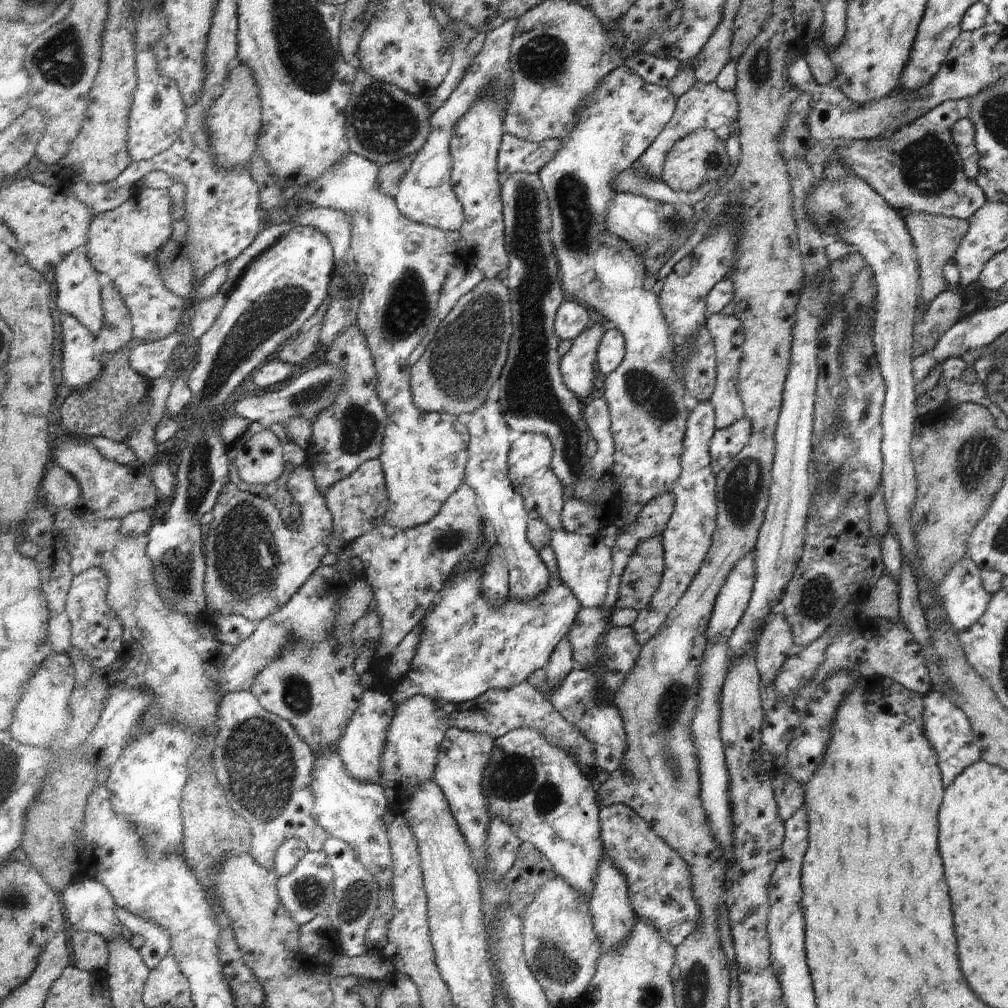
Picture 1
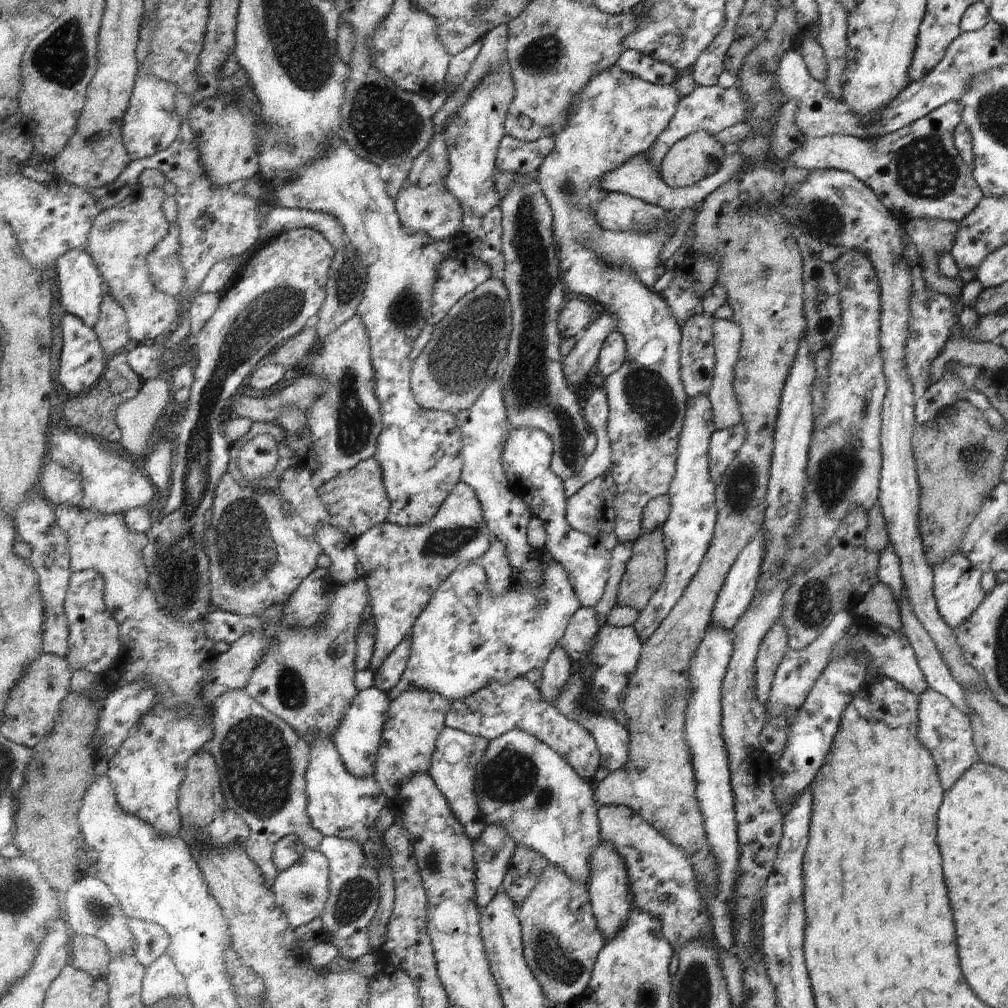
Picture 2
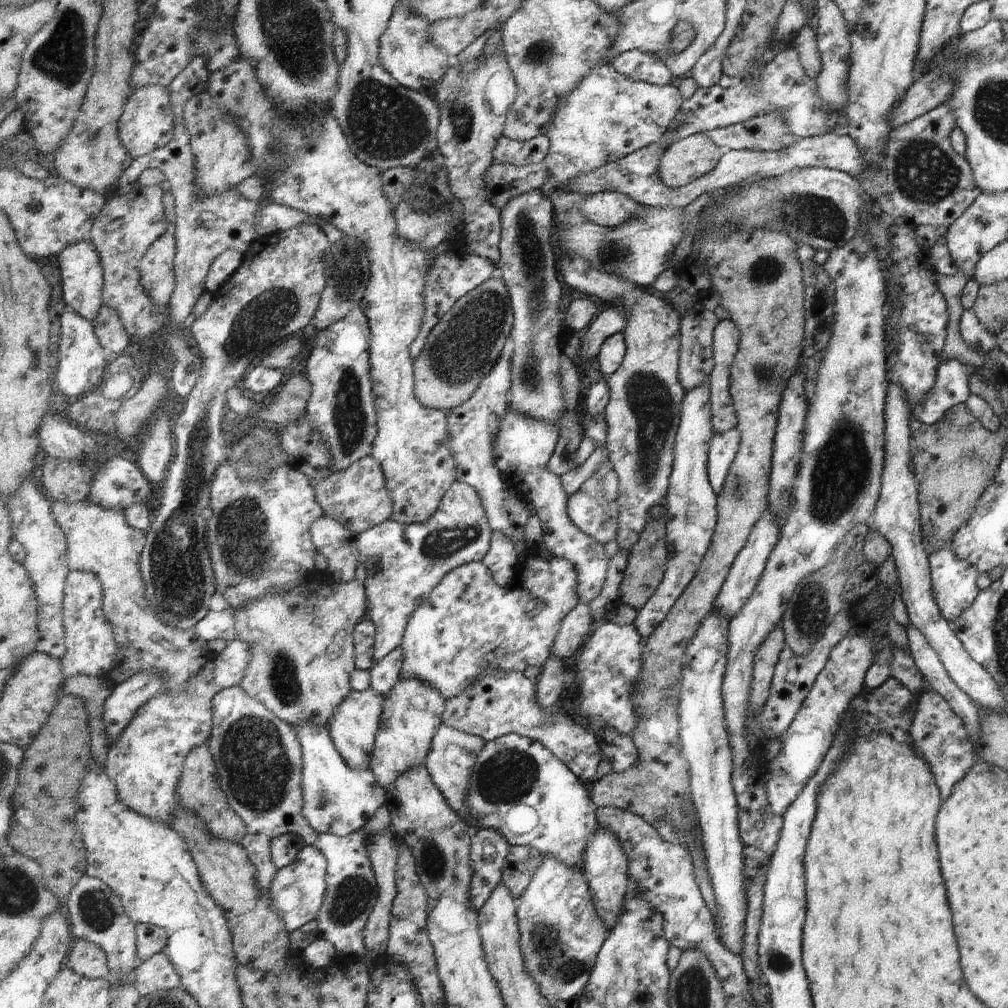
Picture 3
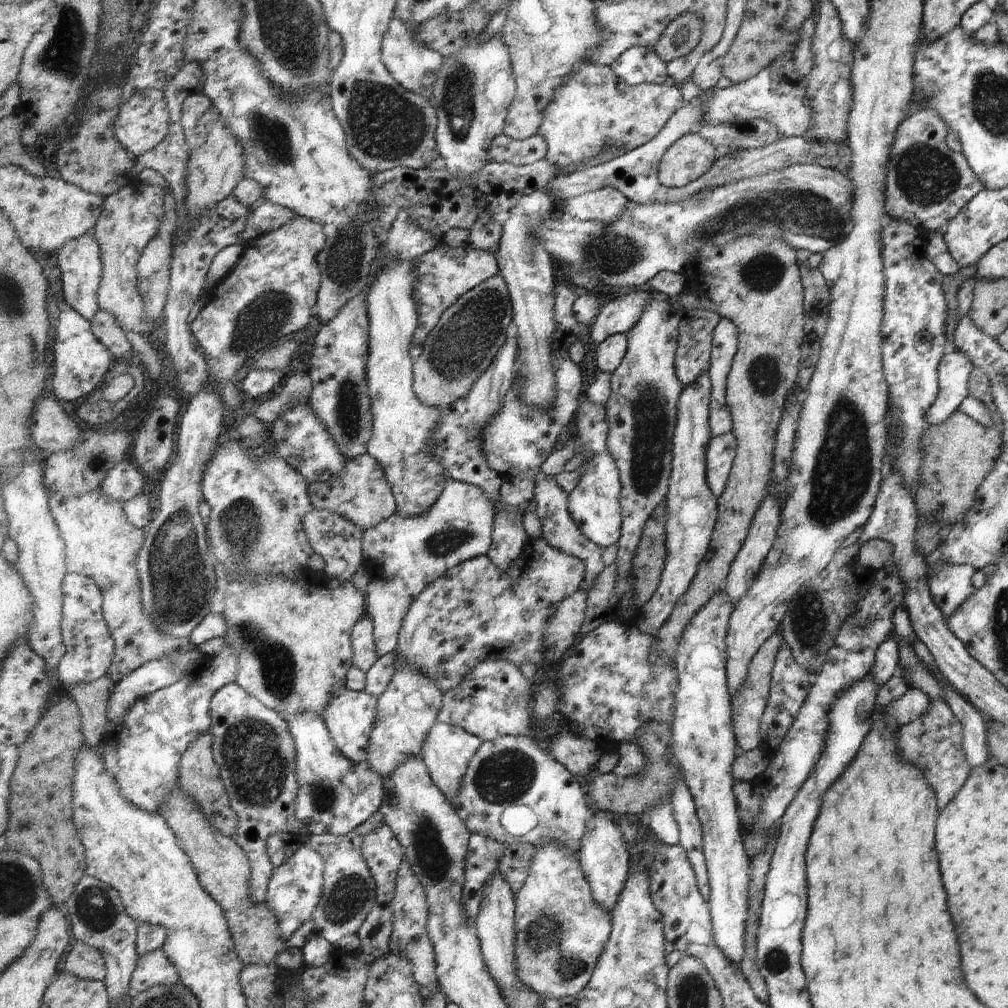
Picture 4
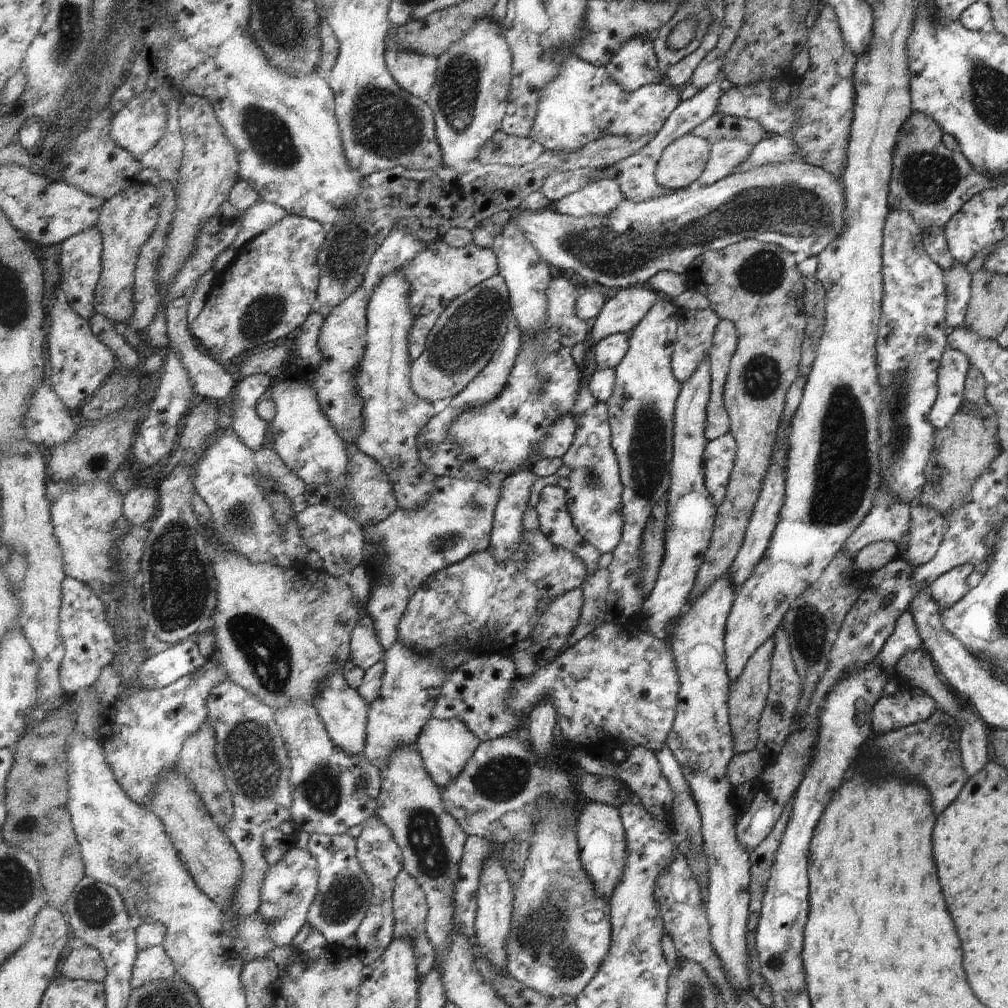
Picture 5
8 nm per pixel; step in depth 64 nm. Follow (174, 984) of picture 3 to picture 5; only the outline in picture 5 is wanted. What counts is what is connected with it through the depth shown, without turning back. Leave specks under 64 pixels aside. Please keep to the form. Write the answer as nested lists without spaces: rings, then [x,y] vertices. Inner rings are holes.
[[[165,945],[138,951],[131,979],[133,990],[141,988],[147,983],[166,981],[178,977],[176,964],[168,953],[169,951]]]

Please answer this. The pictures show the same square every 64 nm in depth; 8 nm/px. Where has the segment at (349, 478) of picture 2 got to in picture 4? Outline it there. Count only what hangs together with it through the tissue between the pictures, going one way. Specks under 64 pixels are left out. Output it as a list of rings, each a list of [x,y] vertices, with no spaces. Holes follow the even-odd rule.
[[[369,453],[347,461],[333,486],[335,488],[331,488],[329,492],[323,492],[323,484],[313,484],[313,500],[316,500],[314,505],[317,509],[344,516],[363,532],[375,528],[397,512],[391,484],[385,478],[383,466]]]

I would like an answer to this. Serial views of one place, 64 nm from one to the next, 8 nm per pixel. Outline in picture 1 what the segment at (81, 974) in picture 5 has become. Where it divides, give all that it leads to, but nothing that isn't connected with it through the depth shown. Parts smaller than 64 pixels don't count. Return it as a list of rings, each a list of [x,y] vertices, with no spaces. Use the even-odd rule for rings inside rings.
[[[73,932],[73,966],[89,971],[107,970],[110,961],[108,943],[102,936],[95,933]]]

